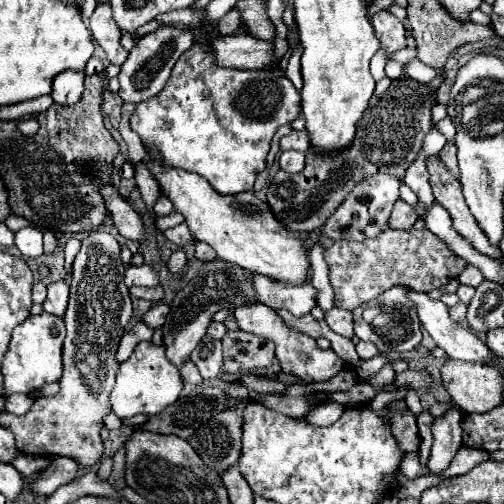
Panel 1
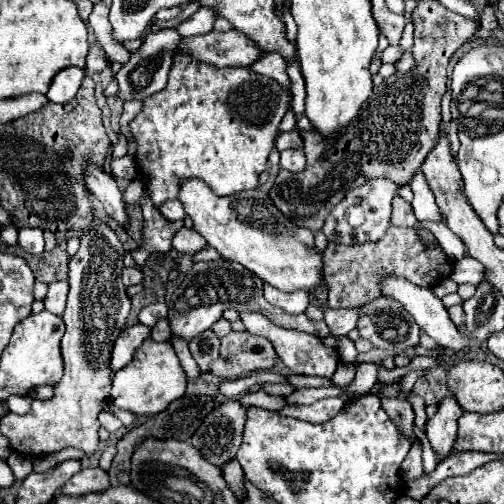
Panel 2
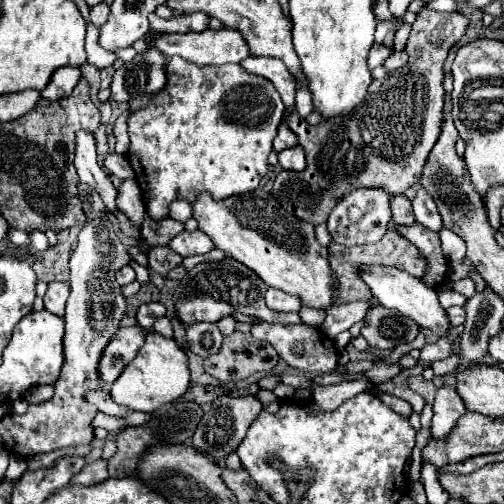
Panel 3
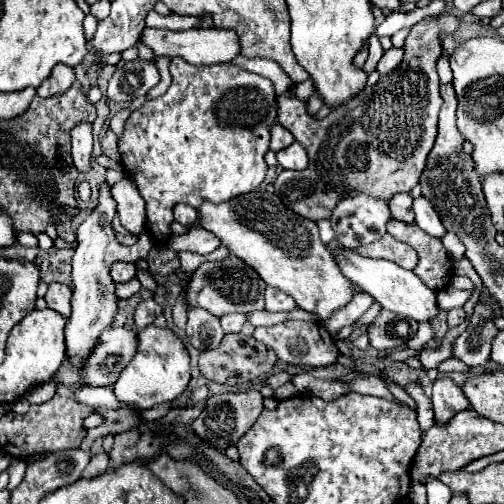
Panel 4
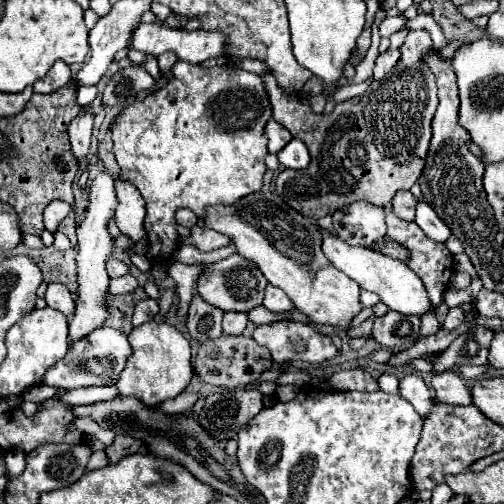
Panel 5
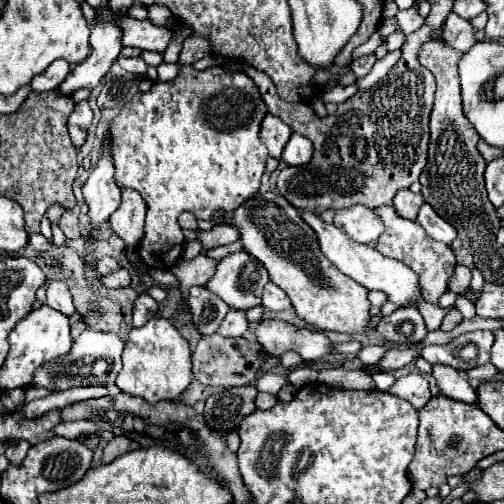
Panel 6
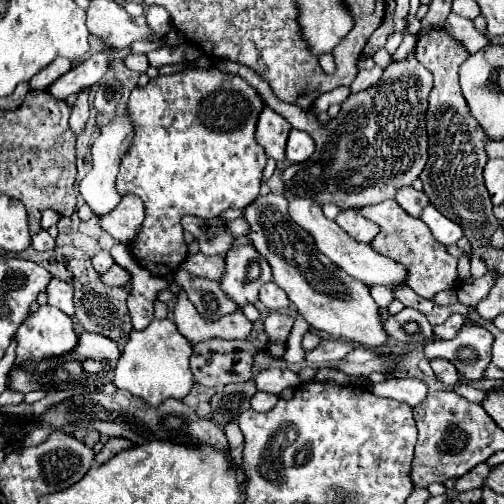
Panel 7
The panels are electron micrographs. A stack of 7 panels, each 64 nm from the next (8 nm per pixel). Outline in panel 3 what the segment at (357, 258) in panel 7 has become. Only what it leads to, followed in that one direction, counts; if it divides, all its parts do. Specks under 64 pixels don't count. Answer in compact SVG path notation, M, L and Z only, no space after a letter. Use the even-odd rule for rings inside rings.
M386 266L364 268L362 280L370 286L376 302L380 302L382 306L402 312L404 316L412 318L420 328L428 328L438 338L448 336L448 330L452 324L448 322L446 310L440 306L440 300L438 300L438 294L434 292L434 288L426 286L422 280L416 280L414 276L408 276L406 272L400 272L396 268L386 268Z

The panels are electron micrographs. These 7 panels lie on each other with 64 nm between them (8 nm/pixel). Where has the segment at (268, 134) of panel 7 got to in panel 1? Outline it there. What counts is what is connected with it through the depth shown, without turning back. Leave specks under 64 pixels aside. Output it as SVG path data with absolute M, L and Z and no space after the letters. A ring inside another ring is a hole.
M290 132L288 136L284 136L280 140L280 150L300 150L306 152L308 150L308 134L306 132Z

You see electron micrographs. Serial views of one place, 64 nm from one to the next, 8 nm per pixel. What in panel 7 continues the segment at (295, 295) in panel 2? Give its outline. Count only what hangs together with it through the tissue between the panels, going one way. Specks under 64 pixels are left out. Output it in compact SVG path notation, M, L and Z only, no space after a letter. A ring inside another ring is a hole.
M268 282L260 288L260 302L270 310L282 310L290 306L290 300L282 288L278 288L274 282Z

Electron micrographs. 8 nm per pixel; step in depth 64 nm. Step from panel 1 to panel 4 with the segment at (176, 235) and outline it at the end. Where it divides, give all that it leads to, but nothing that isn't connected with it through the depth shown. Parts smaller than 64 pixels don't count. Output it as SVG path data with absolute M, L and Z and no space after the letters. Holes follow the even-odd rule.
M190 228L182 236L172 236L168 240L168 246L174 252L194 252L194 254L210 254L220 246L220 240L216 236L208 234L204 228Z

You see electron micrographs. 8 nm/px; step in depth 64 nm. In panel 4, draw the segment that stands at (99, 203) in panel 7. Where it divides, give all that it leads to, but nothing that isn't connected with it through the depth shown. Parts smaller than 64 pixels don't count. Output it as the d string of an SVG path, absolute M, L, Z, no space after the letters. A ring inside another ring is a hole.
M104 184L100 190L100 204L76 230L76 250L72 256L72 314L66 322L66 354L76 370L84 368L92 350L100 342L100 334L112 328L114 316L118 314L120 298L116 296L116 284L110 276L112 264L136 262L152 248L152 238L148 234L142 234L134 246L122 246L112 230L114 214L116 202L112 200L110 186Z

